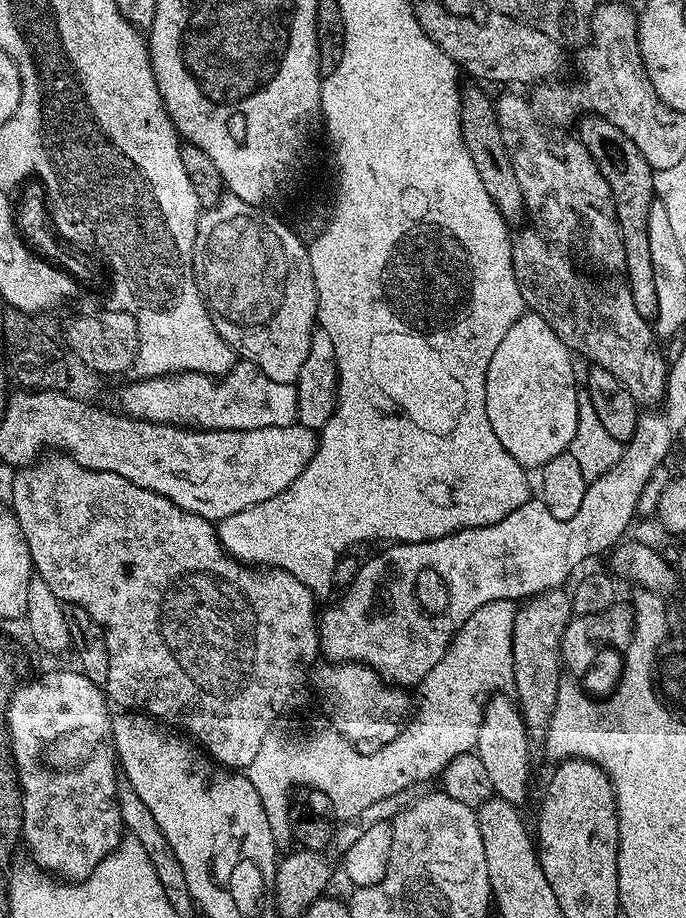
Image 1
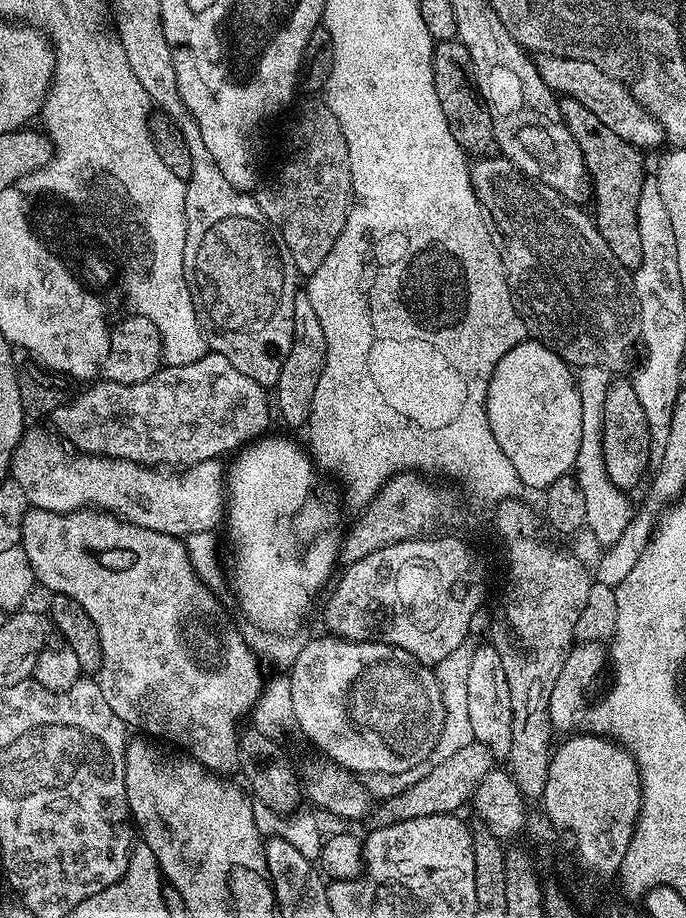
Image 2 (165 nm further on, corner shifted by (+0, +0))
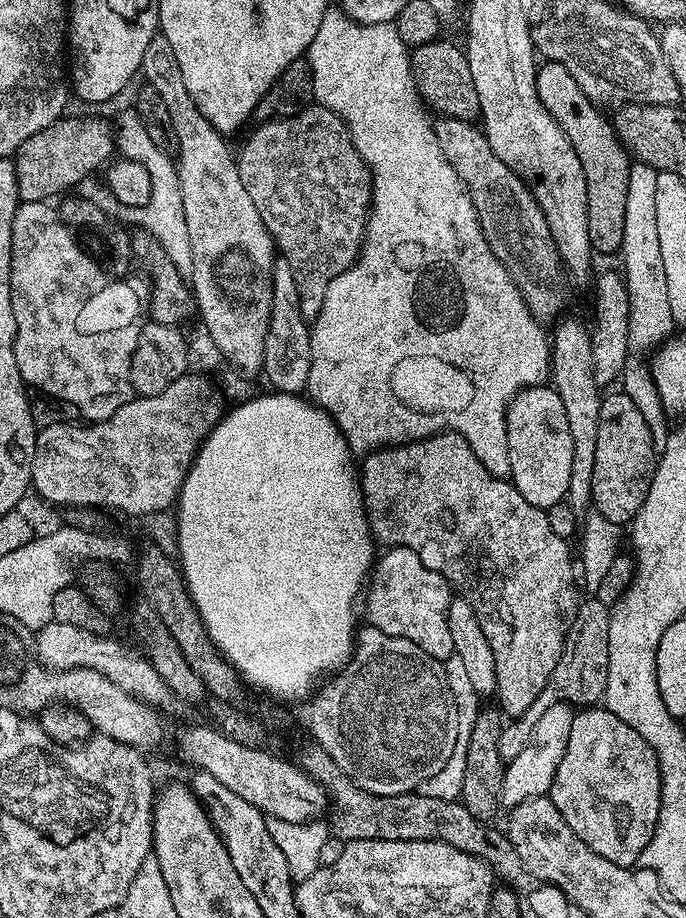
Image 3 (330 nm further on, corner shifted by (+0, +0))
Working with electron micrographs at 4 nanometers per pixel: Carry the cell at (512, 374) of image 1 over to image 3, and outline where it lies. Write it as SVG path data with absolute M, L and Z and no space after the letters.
M521 388L508 406L506 434L510 450L510 479L518 494L522 494L522 498L526 498L530 506L538 506L545 510L561 503L567 497L570 486L570 462L574 462L574 442L570 438L566 409L562 406L562 398L558 398L555 388Z

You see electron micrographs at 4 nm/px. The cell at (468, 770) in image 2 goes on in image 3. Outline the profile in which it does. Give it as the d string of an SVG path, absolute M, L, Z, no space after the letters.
M588 598L581 603L575 618L568 625L566 646L562 650L562 658L558 666L554 666L554 674L550 674L550 682L546 682L546 690L534 698L534 706L526 710L526 714L515 717L505 723L502 738L498 738L498 750L505 762L518 758L522 754L522 746L530 742L530 730L538 723L538 718L550 710L555 704L571 704L573 706L596 706L603 701L606 690L606 674L610 666L610 618L609 605L598 599Z

